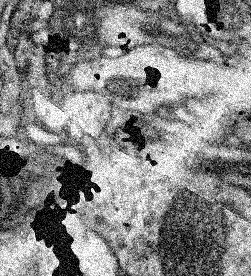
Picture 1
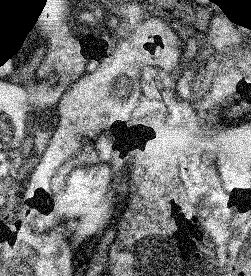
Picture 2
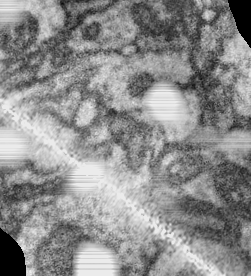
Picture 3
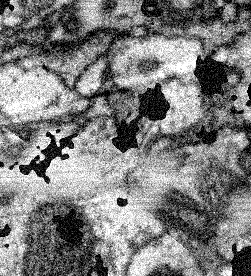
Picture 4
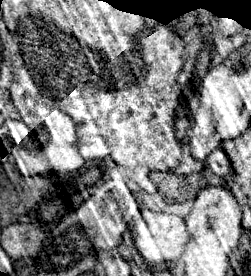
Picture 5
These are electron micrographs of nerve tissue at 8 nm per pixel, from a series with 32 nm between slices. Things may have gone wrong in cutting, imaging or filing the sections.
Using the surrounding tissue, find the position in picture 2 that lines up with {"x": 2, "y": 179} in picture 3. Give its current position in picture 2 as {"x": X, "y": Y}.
{"x": 65, "y": 250}

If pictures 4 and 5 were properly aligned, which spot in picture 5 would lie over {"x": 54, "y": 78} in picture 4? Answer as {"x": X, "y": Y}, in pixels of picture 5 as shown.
{"x": 235, "y": 129}

